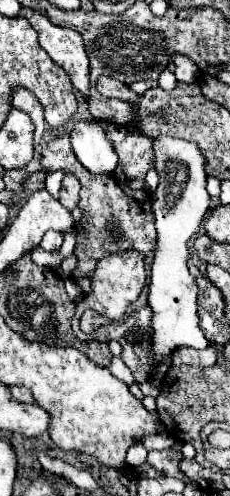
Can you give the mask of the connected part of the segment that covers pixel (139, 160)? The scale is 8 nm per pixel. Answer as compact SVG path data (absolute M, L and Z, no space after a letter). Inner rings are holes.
M128 133L126 139L114 149L120 157L120 163L116 169L116 179L128 183L132 189L142 189L146 171L150 167L154 167L150 137Z

